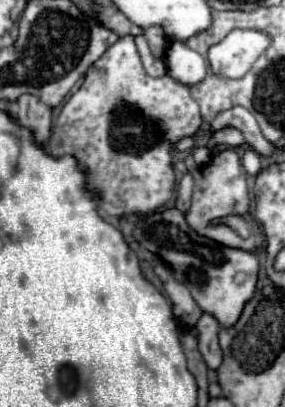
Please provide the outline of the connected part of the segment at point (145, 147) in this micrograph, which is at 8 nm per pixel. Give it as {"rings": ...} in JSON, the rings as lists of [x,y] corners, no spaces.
{"rings":[[[121,37],[103,53],[95,65],[85,73],[83,85],[63,105],[51,139],[49,153],[53,157],[71,155],[85,173],[85,189],[99,199],[101,215],[151,213],[161,209],[173,193],[175,177],[171,167],[171,145],[187,135],[195,135],[201,127],[199,105],[189,95],[189,87],[169,75],[149,77],[141,65],[133,37]]]}

